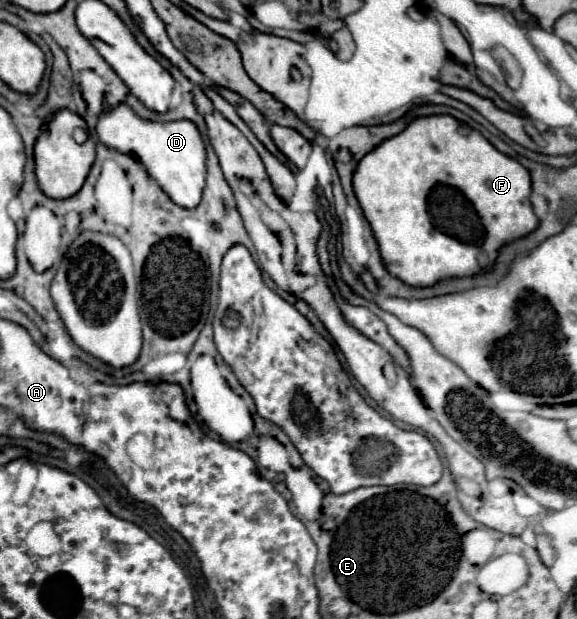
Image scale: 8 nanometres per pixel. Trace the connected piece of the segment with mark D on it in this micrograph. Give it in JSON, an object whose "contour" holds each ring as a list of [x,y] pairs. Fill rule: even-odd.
{"contour":[[[117,106],[101,114],[97,136],[107,148],[135,156],[177,206],[195,208],[201,202],[201,192],[205,188],[205,144],[193,122],[145,122],[137,118],[129,106]]]}

